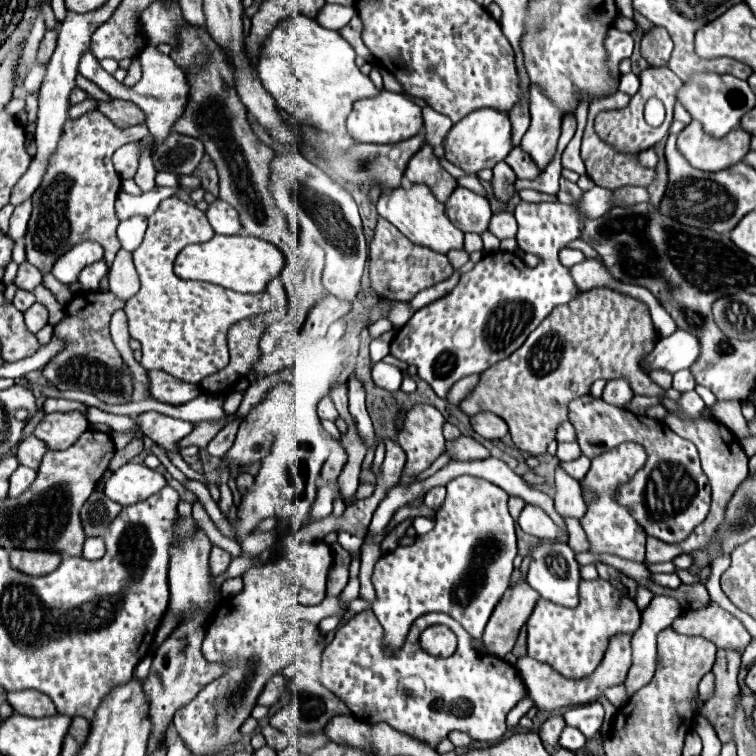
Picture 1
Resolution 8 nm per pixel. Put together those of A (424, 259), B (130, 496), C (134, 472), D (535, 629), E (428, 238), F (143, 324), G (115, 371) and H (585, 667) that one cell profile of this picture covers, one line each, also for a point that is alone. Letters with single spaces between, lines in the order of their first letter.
A
B C
D H
E
F
G

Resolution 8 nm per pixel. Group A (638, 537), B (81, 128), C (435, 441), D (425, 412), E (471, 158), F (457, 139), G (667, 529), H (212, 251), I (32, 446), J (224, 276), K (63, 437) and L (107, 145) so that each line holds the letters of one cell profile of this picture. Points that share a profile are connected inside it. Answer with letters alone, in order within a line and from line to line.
A
B L
C D
E F
G
H J
I
K

